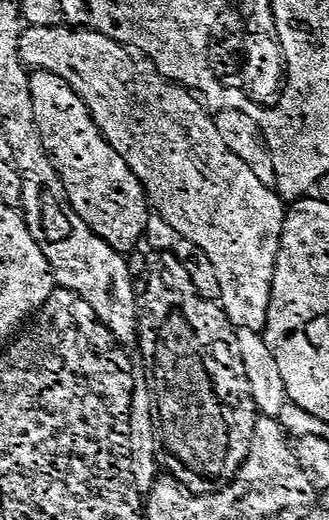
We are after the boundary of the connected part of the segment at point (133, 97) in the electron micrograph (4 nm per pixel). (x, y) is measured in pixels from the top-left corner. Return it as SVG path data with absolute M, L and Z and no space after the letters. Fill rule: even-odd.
M67 24L55 26L54 28L28 26L18 40L18 48L20 49L20 55L25 66L32 70L54 72L54 76L62 76L62 80L66 80L66 84L70 84L70 88L74 88L74 92L78 92L78 96L86 104L86 108L90 112L94 124L98 124L102 136L111 144L114 152L118 152L118 156L122 156L122 160L126 160L130 172L134 172L134 176L138 176L138 180L142 184L145 194L148 196L151 209L165 218L167 224L170 224L174 228L177 236L185 238L188 241L193 241L194 244L202 248L203 252L206 252L207 256L210 256L211 263L214 264L215 271L218 274L218 281L221 285L219 303L223 306L225 312L228 313L228 319L232 321L233 326L237 330L263 332L266 328L268 309L270 308L270 300L272 299L274 268L278 264L278 252L280 251L280 241L282 240L286 202L285 199L276 193L273 187L262 184L262 180L258 180L258 176L254 176L254 171L244 161L238 160L238 156L234 156L234 152L230 152L230 148L226 148L226 143L222 141L222 136L216 127L215 117L209 113L203 101L193 91L184 89L184 87L176 82L169 82L160 73L160 69L153 64L151 58L123 46L120 42L114 41L110 36L100 33L95 28L73 28Z

